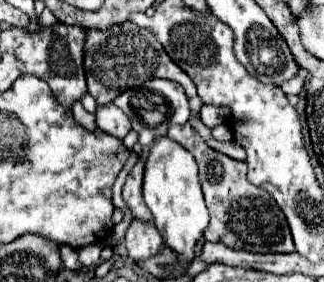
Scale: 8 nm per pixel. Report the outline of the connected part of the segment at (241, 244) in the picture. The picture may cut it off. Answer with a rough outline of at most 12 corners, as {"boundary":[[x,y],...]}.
{"boundary":[[190,123],[168,135],[200,167],[206,241],[294,251],[284,213],[246,179],[246,161]]}

